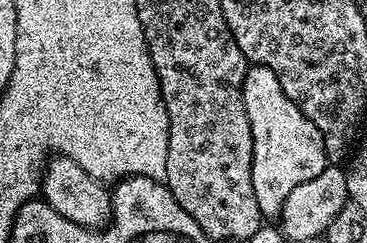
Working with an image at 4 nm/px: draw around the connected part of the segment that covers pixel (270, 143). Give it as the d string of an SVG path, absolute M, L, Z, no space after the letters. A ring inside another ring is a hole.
M250 65L245 73L243 107L247 107L253 136L251 187L255 187L255 203L259 203L262 218L277 219L287 195L291 195L299 183L315 179L315 175L325 169L323 134L295 103L291 103L291 99L287 99L275 71L262 65Z

